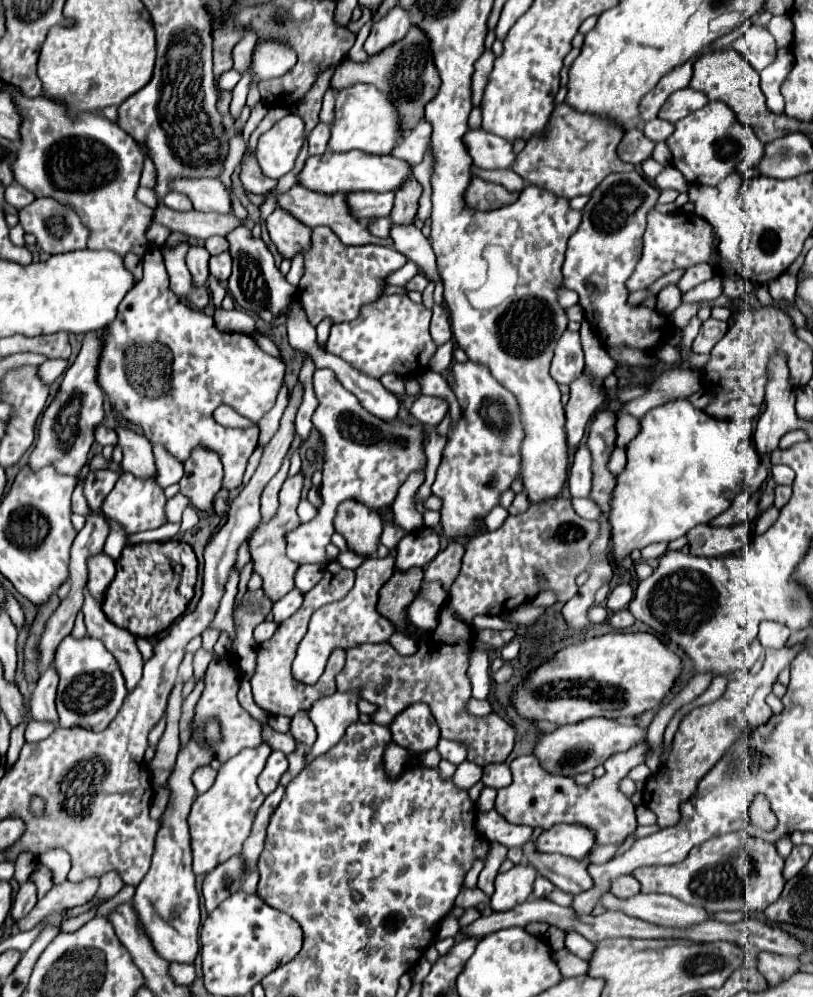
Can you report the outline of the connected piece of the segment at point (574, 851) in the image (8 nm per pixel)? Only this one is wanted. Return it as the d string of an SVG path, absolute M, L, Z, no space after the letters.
M558 824L546 832L542 832L541 828L535 828L532 839L536 840L536 852L566 854L576 860L586 858L586 854L594 846L594 834L588 828L576 824Z

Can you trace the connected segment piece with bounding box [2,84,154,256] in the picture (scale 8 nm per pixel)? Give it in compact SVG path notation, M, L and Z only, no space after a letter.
M8 84L2 86L2 92L10 92L14 106L18 108L18 114L22 116L20 148L16 152L14 164L10 166L14 172L14 180L22 184L26 190L30 190L36 198L50 196L56 198L60 204L72 206L72 210L78 212L82 222L92 232L88 240L90 250L112 250L120 256L136 252L142 256L148 248L146 228L152 222L154 210L138 202L134 196L145 160L145 155L138 148L137 142L126 132L122 132L118 124L110 122L102 114L80 114L76 120L70 120L58 104L52 104L42 96L24 98L18 92L18 88L10 88Z

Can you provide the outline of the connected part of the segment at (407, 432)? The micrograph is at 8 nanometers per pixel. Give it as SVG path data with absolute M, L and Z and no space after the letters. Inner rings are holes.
M316 370L314 372L314 394L318 398L318 408L312 414L312 424L322 436L322 484L320 496L322 506L318 516L308 524L298 526L288 532L288 556L298 564L326 564L326 546L334 534L334 516L338 506L346 500L358 500L372 510L388 508L398 496L398 488L406 482L412 472L426 470L426 434L420 424L408 424L400 416L394 420L378 420L370 416L358 402L358 398L342 388L334 372Z

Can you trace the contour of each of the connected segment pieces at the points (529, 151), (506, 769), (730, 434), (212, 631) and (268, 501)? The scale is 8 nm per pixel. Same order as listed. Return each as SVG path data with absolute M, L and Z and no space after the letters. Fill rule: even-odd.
M558 104L548 120L544 134L536 134L526 142L526 148L516 156L514 172L524 180L552 190L556 196L576 198L594 192L594 188L612 172L632 172L634 166L618 158L616 146L622 132L612 128L606 120L580 114L568 104Z
M502 762L502 764L488 764L488 766L484 768L482 782L484 782L484 786L492 786L492 788L496 788L496 790L510 786L510 782L512 782L510 766L508 766L506 762Z
M674 400L674 402L666 402L666 404L662 404L662 406L656 406L656 408L652 408L652 410L650 410L650 412L648 412L648 414L646 414L646 416L644 416L644 418L642 418L642 420L640 420L640 432L638 432L638 436L634 436L634 442L630 442L630 444L628 444L628 448L626 448L626 456L628 456L628 462L626 462L626 468L624 468L624 472L622 472L622 474L618 474L618 476L616 476L616 486L614 486L614 496L612 496L612 498L610 498L610 526L612 526L612 538L614 538L614 558L622 558L622 556L628 556L628 554L630 554L630 552L632 552L632 550L634 550L634 548L644 548L644 546L648 546L648 544L654 544L654 542L672 542L672 540L676 540L676 538L680 538L680 536L686 536L686 534L688 534L688 532L690 532L690 530L692 530L692 528L694 528L694 526L698 526L698 524L708 524L708 522L710 522L710 520L712 520L712 518L716 518L716 516L718 516L718 514L722 514L722 512L726 512L726 508L730 508L730 500L734 500L734 496L736 496L736 494L738 494L738 492L740 492L740 490L742 490L742 488L748 488L748 492L756 492L756 490L760 490L760 486L762 486L762 482L764 482L764 480L766 480L766 479L767 479L767 478L768 478L768 476L769 476L769 470L768 470L768 468L767 468L767 467L764 467L764 466L762 466L762 464L760 464L760 463L761 463L761 460L762 460L762 457L766 457L766 456L760 456L760 452L758 452L758 448L756 448L756 444L754 444L754 434L752 434L752 424L750 424L750 422L744 422L744 420L718 420L718 418L712 418L712 416L708 416L708 414L706 414L706 412L704 412L704 410L698 410L698 408L694 408L694 406L692 406L692 404L690 404L690 402L688 402L688 400Z
M208 628L204 634L202 634L202 644L204 644L204 650L213 651L214 644L218 642L222 630L218 628Z
M296 433L278 474L266 484L266 488L264 488L264 492L262 492L262 522L270 520L270 516L272 516L272 514L276 512L276 508L278 508L278 492L280 492L282 482L284 482L288 476L290 457L292 453L298 449L300 443L301 439Z

